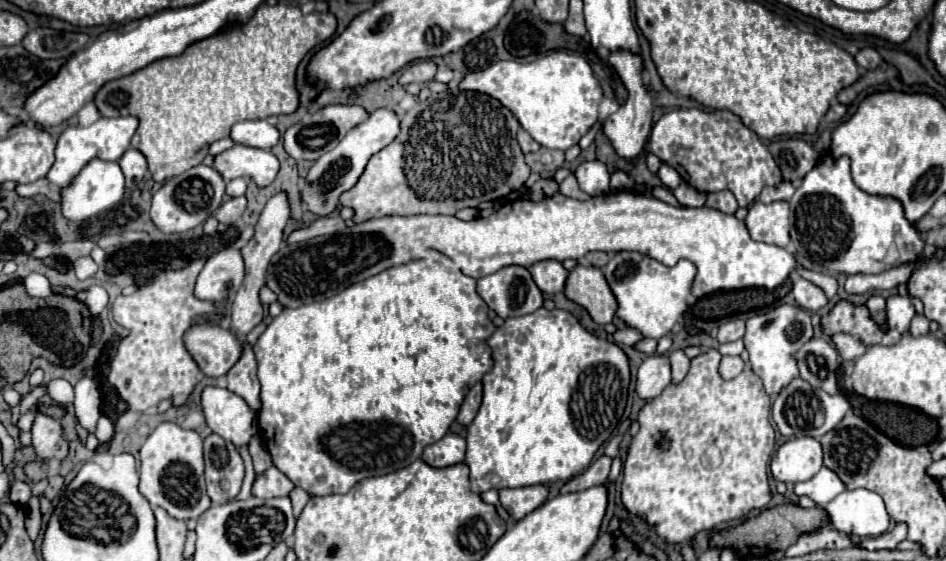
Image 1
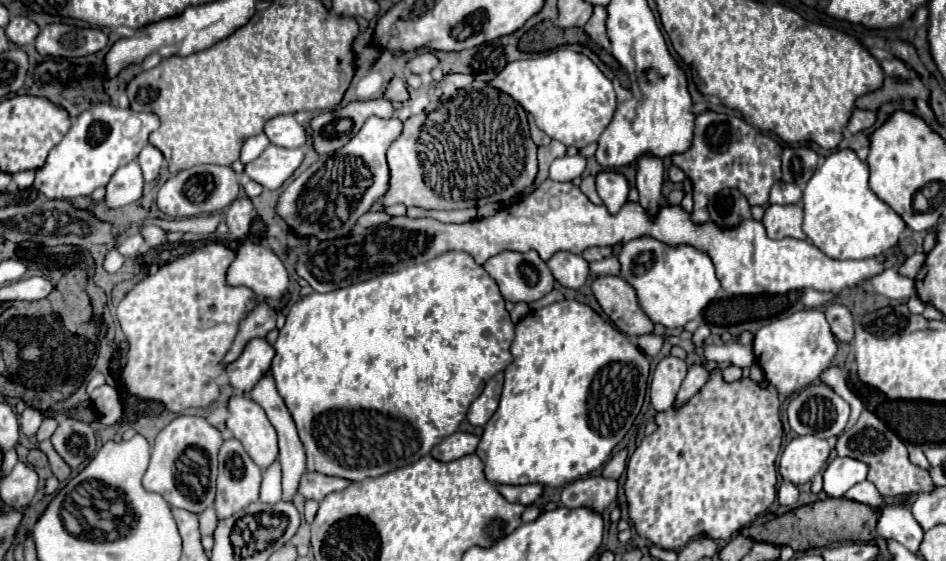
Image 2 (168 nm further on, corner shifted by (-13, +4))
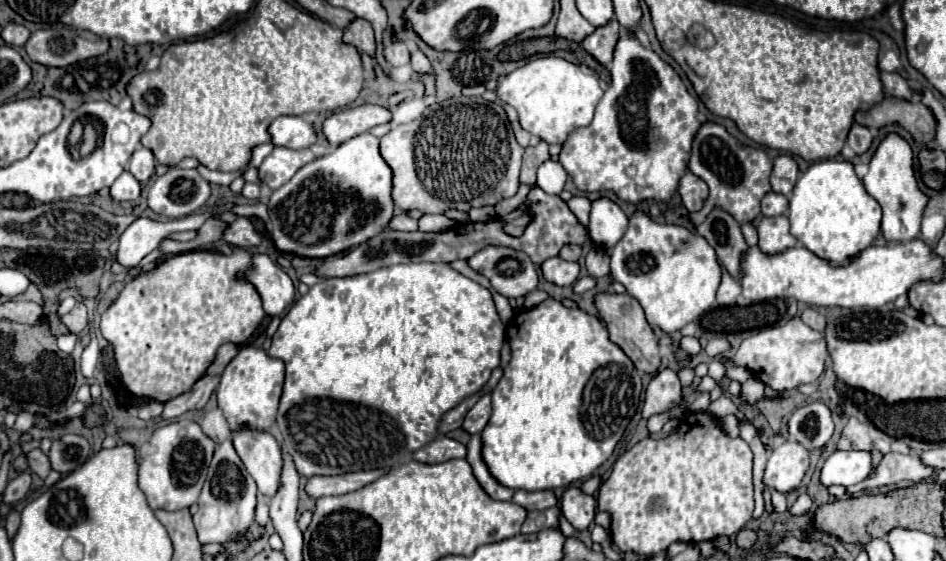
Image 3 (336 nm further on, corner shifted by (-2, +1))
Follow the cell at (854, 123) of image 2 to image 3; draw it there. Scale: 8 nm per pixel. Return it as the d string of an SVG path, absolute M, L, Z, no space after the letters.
M853 123L853 127L849 129L849 135L847 135L847 143L857 155L861 155L869 149L871 139L873 139L871 131L865 125L859 125L859 123Z

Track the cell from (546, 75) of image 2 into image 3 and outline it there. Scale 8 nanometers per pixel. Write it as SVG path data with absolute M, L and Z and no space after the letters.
M553 54L543 55L507 73L497 81L495 95L501 103L517 109L521 127L539 139L563 145L565 139L579 127L587 127L593 111L605 90L599 85L598 75L585 65L573 65Z

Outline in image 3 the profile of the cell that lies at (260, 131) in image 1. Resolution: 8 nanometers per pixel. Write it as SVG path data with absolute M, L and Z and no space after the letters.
M277 117L269 125L269 135L275 147L287 149L305 149L315 141L315 131L303 117Z

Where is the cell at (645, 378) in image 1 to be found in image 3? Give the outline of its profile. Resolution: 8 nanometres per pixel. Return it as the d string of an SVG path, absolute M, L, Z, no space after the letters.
M669 367L659 369L647 385L645 403L643 403L643 417L649 419L655 413L663 413L669 405L677 403L681 397L683 397L683 389L681 389L677 373Z

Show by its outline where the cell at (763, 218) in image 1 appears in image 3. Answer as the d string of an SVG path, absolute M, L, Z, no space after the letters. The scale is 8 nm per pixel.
M785 215L763 217L757 225L757 231L763 253L781 253L789 247L797 247L797 239L789 233L789 219Z

